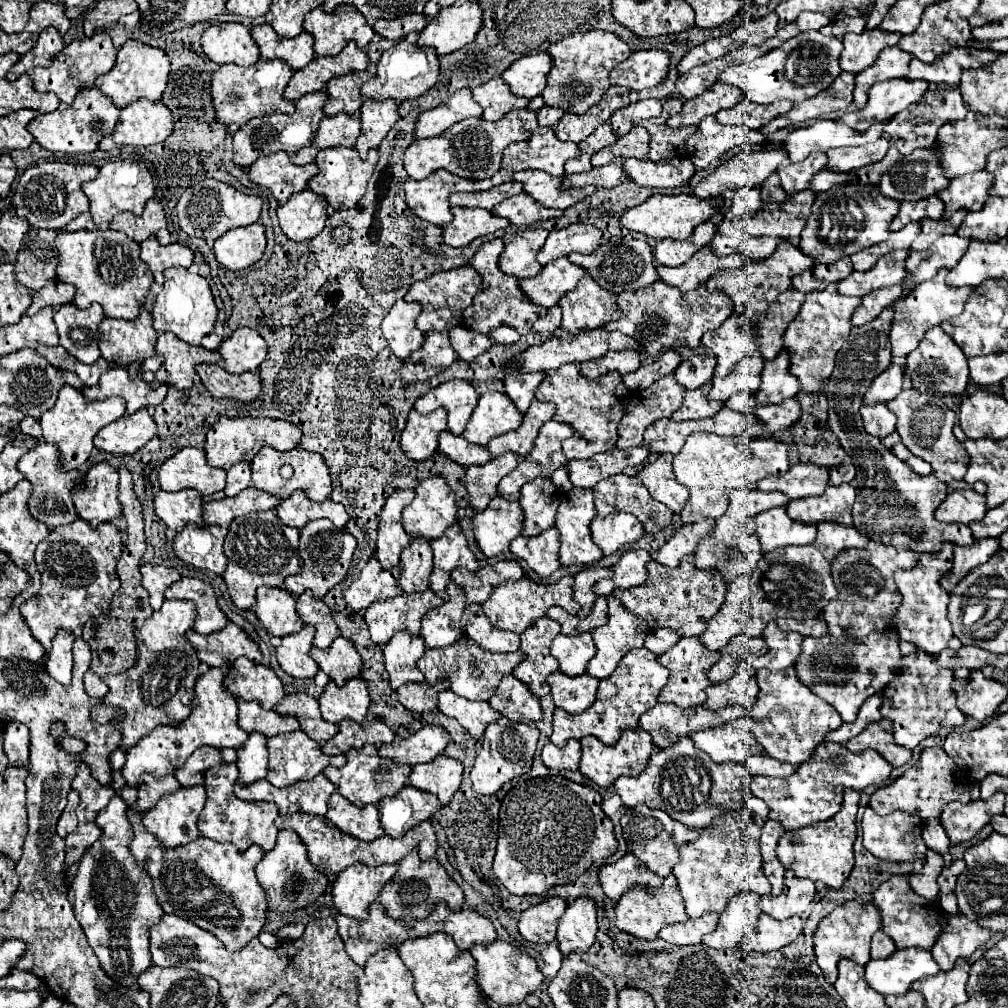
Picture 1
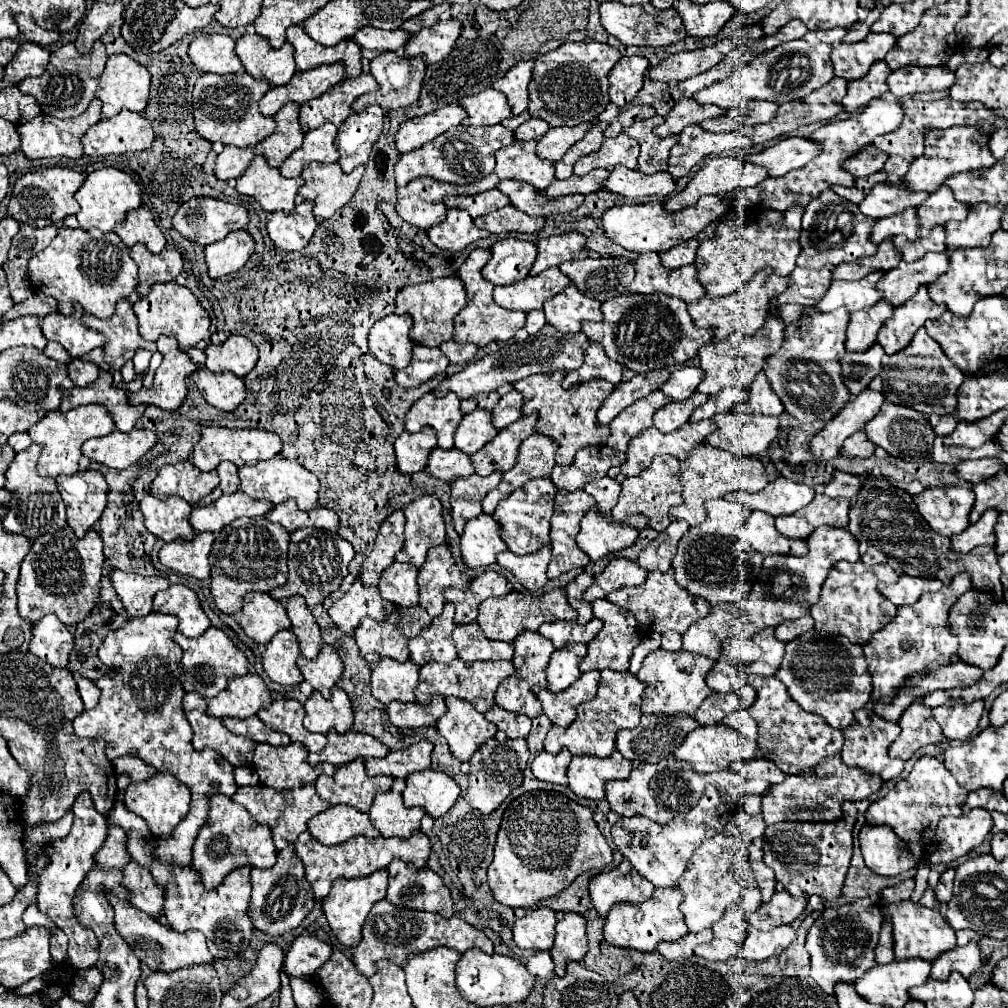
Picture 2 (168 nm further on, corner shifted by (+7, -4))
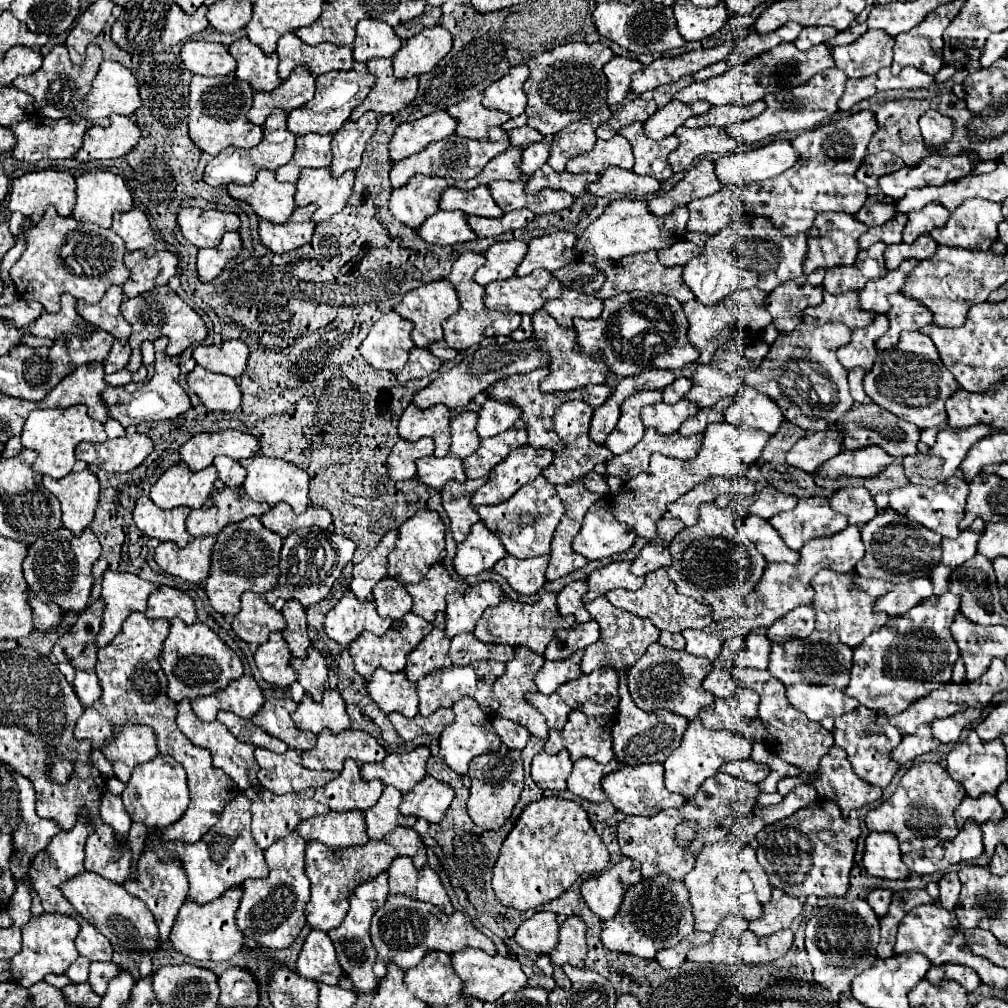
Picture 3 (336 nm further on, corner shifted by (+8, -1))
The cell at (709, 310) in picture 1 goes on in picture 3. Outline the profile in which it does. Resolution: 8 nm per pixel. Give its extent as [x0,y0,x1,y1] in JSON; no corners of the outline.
[574,292,698,376]

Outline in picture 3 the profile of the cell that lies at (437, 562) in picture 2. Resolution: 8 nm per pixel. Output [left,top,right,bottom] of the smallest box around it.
[406,562,468,622]

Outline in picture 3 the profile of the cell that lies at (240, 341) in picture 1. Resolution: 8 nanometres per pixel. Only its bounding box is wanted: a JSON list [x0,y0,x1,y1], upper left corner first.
[192,340,250,378]

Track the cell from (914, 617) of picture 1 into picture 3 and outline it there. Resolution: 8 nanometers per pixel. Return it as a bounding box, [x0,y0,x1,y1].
[876,578,932,616]

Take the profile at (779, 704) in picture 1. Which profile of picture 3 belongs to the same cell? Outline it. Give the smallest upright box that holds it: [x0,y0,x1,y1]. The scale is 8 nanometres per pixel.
[738,670,834,772]

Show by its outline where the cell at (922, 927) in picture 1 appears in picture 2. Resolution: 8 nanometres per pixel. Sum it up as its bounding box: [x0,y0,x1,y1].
[883,901,955,961]

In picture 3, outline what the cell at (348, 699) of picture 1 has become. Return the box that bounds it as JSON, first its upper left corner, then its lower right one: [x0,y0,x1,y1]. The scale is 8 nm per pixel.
[292,690,350,732]

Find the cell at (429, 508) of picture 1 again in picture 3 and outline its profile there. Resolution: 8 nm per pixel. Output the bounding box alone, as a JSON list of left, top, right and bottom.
[388,510,444,584]

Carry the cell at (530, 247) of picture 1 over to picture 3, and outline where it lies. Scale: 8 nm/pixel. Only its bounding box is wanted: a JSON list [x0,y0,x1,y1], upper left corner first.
[474,240,528,286]

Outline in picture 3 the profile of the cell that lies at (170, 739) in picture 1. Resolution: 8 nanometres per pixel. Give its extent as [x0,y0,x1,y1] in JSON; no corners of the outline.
[176,700,258,790]

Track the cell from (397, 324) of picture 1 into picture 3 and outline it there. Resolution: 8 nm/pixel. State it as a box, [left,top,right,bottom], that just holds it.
[360,310,414,374]

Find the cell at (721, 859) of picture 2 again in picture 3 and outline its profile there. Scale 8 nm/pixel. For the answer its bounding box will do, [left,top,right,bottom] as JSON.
[684,832,762,932]

